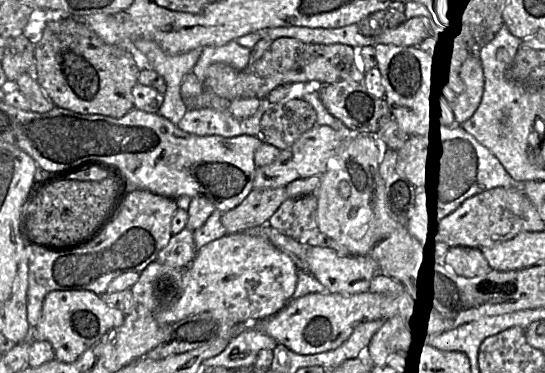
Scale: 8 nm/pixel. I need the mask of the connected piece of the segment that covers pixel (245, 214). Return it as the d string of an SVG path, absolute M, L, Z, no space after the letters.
M253 188L241 204L223 213L221 222L226 234L244 233L248 229L267 225L287 198L286 188Z

